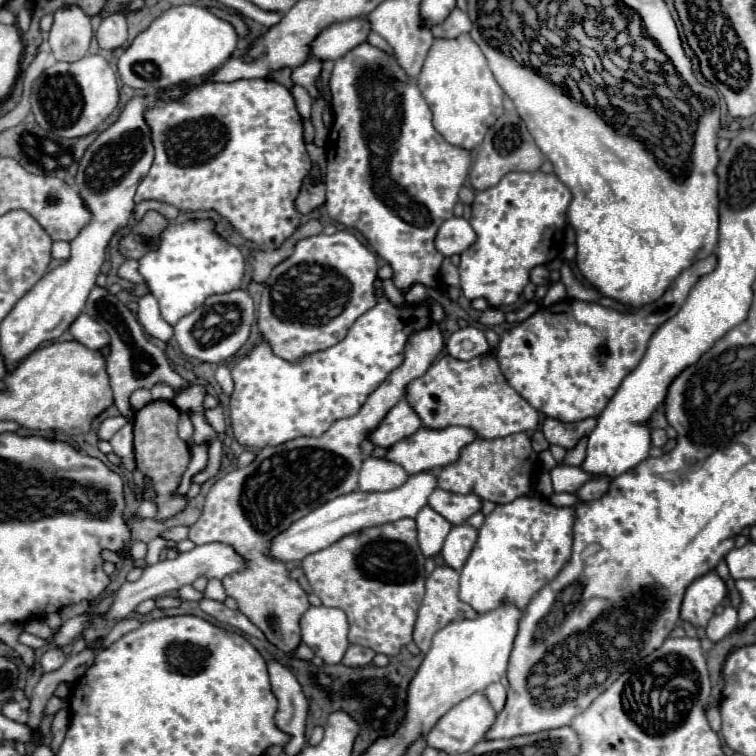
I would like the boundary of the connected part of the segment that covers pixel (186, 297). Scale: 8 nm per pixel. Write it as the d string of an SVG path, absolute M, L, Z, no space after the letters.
M193 221L167 227L161 235L159 249L139 259L139 273L145 277L151 295L159 301L163 319L175 325L209 295L239 289L245 273L245 259L237 247L229 245L213 231L211 221Z

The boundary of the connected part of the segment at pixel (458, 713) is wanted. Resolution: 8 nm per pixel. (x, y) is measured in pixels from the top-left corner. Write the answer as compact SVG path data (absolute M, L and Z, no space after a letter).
M473 693L449 709L427 733L425 741L429 747L445 751L447 755L465 753L483 739L485 731L493 725L495 715L497 713L487 703L485 695Z

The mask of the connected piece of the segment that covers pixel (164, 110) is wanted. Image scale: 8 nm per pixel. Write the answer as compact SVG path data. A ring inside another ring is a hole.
M241 79L235 83L205 83L203 87L197 87L191 91L187 97L181 101L151 101L149 109L145 113L147 123L151 125L151 135L153 135L153 145L155 145L155 161L143 183L139 183L135 203L155 199L163 203L175 205L179 211L217 211L221 217L225 217L245 239L253 241L259 249L277 249L283 245L287 237L293 235L293 231L299 227L299 213L295 209L295 199L299 195L301 183L305 175L311 169L311 159L305 149L303 141L303 121L297 113L293 95L289 89L279 85L277 81L271 79Z

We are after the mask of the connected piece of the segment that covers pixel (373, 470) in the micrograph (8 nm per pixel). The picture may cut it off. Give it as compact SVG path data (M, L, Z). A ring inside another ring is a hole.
M367 457L359 473L359 489L361 491L389 491L389 489L401 487L408 477L405 469L397 463L391 463L387 459Z

